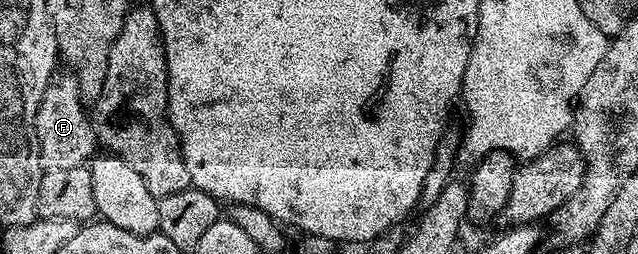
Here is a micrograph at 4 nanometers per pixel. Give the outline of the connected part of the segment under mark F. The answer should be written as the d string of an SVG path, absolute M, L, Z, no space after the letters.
M73 74L65 75L59 75L56 82L46 87L44 98L36 110L34 129L40 146L42 162L47 169L81 168L89 165L96 152L96 137L91 113L87 105L82 102L80 86L76 78Z

